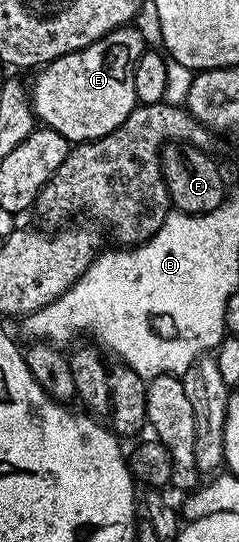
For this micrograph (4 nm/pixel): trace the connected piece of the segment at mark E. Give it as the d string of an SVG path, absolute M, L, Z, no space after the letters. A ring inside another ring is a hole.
M124 27L106 33L100 41L95 41L84 49L78 49L75 53L67 53L36 72L39 74L36 75L35 82L29 85L29 100L36 118L46 128L57 131L69 143L82 143L109 135L117 127L121 127L121 123L125 123L125 119L134 111L137 104L133 71L145 52L143 33L135 28Z

